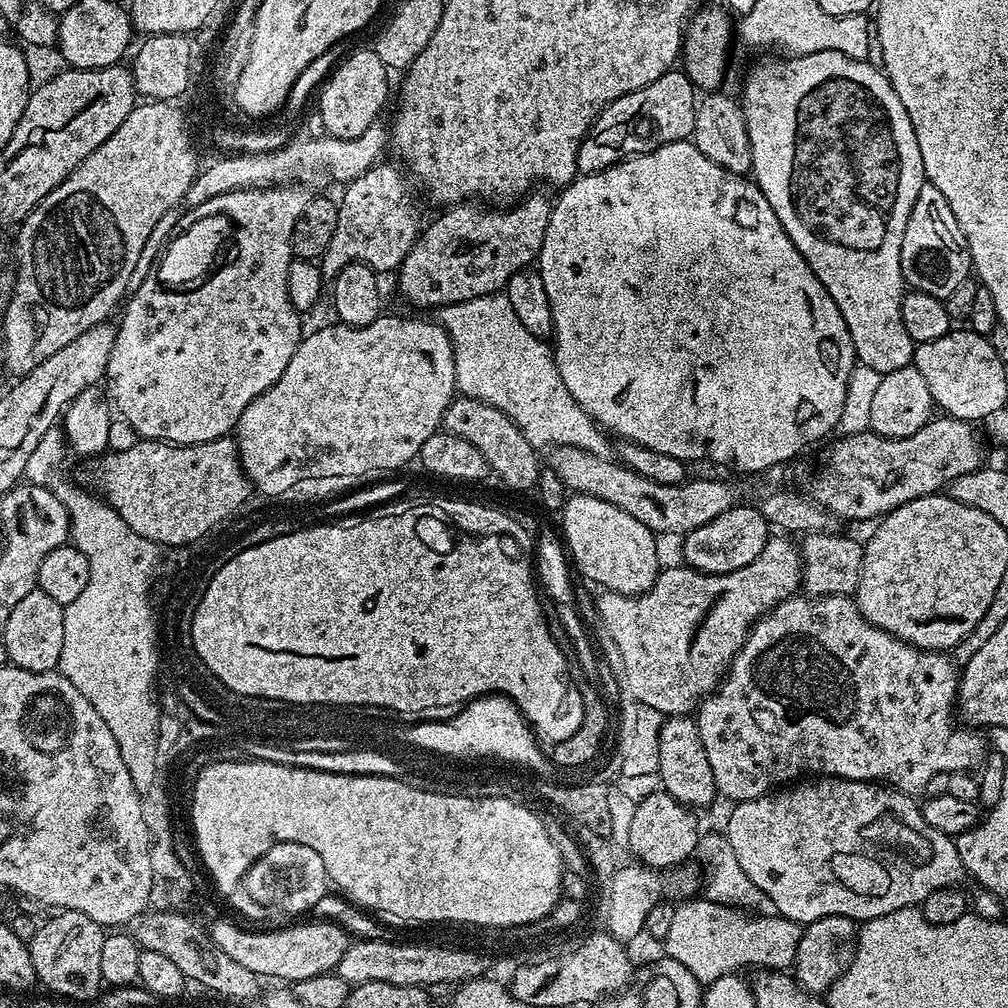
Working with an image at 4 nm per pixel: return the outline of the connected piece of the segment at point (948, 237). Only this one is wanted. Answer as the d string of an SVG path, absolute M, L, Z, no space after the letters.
M925 182L922 190L918 190L914 210L910 210L910 218L906 222L906 234L902 234L900 261L904 283L909 289L930 294L942 301L962 281L969 279L973 271L972 255L962 234L962 226L958 218L954 218L954 210L950 210L950 202L946 202L938 186Z

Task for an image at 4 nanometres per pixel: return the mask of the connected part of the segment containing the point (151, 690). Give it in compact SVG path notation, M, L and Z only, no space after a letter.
M63 427L46 430L46 434L42 434L42 442L38 442L38 450L30 454L26 473L27 483L50 490L50 494L54 494L54 498L66 506L70 517L70 543L72 547L82 550L90 562L90 582L86 582L86 590L82 590L74 602L64 605L62 654L58 671L88 699L98 714L102 714L102 722L110 726L110 734L114 734L118 750L122 750L122 762L126 762L126 770L130 770L134 786L143 794L158 782L155 744L160 702L156 690L156 624L152 621L152 600L148 597L148 591L152 588L152 575L156 572L161 549L153 540L142 538L142 534L134 534L134 530L130 530L130 526L126 526L126 522L122 522L119 514L103 499L97 498L91 491L88 493L75 488L64 477L64 452L66 441Z

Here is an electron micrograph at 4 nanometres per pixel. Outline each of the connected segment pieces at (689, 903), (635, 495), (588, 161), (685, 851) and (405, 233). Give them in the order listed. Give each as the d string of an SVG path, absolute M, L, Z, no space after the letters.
M689 898L676 904L670 930L662 938L663 955L682 962L701 986L707 986L718 982L718 978L739 973L747 964L764 964L760 966L768 970L791 965L796 959L801 931L801 925L779 914L762 916L707 898Z
M574 447L553 448L547 456L547 467L554 470L569 493L602 498L602 502L610 502L618 506L618 510L626 510L630 518L638 518L638 522L642 522L642 526L646 526L654 534L665 532L668 536L683 537L698 530L698 526L706 526L706 522L714 522L718 514L741 503L740 488L732 480L689 479L683 484L666 486L662 482L639 476L621 463L614 460L613 463L610 458Z
M673 70L662 74L662 78L642 86L642 90L634 90L630 95L610 102L610 106L606 106L600 111L599 118L592 124L592 128L586 134L586 138L578 150L577 173L601 172L614 166L620 160L627 160L633 154L653 152L655 148L663 144L689 139L694 130L697 99L698 89L690 77L682 70Z
M653 790L644 794L637 810L627 821L628 844L639 863L657 870L671 870L693 859L700 844L700 824L689 805L678 802L669 792Z
M384 163L373 164L366 174L343 185L344 193L338 196L338 226L334 226L334 238L319 261L325 278L337 276L350 263L368 264L377 274L395 273L420 235L422 219L408 189L409 177L395 163Z

